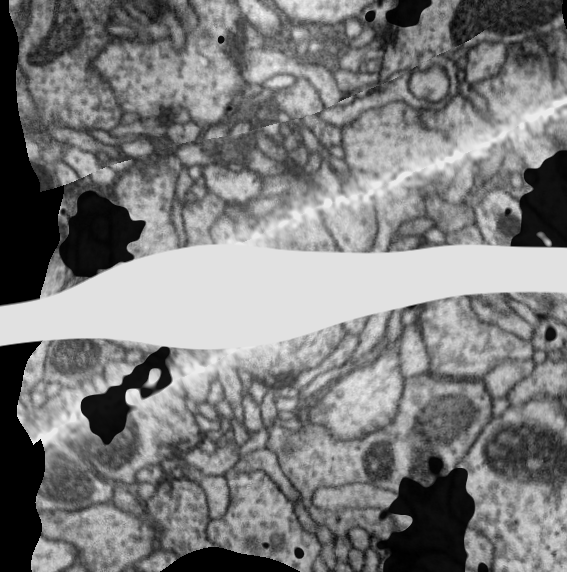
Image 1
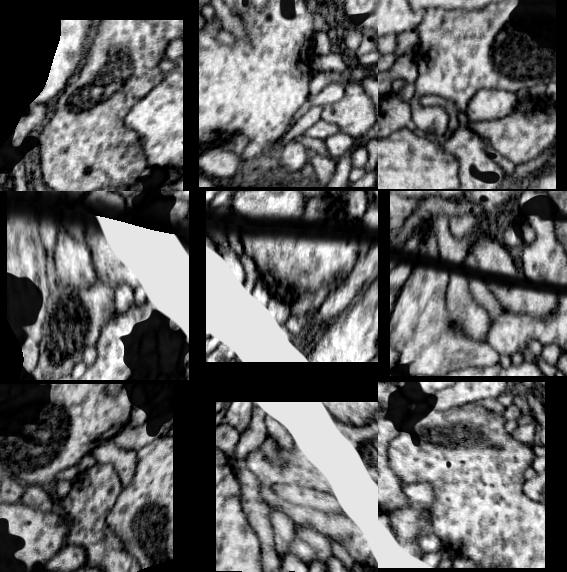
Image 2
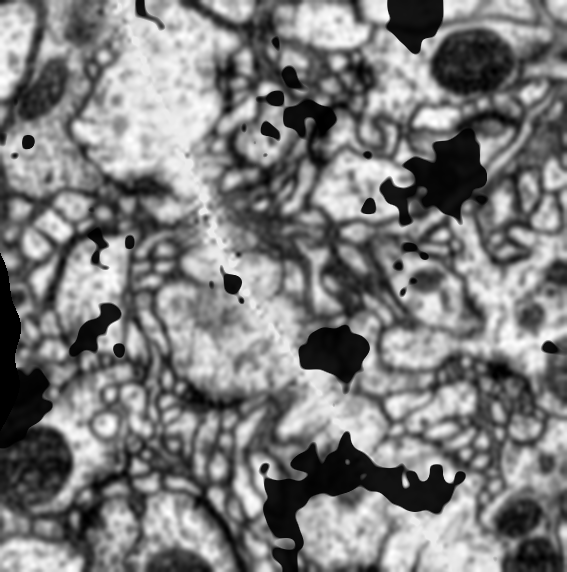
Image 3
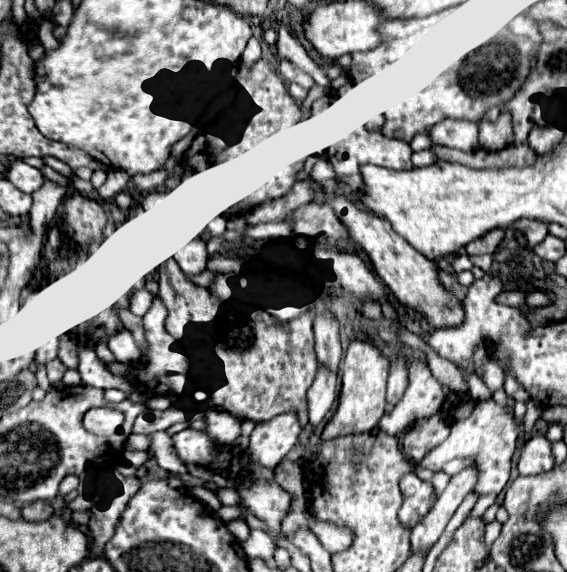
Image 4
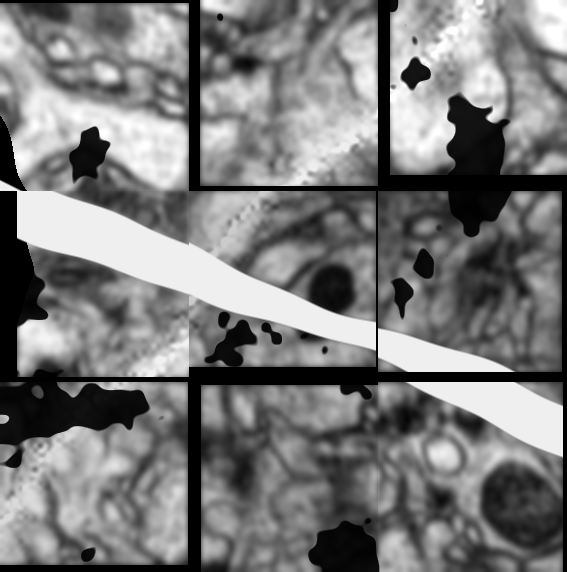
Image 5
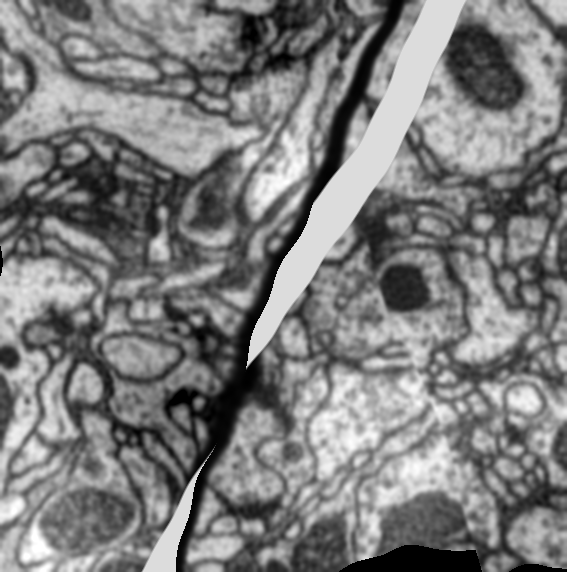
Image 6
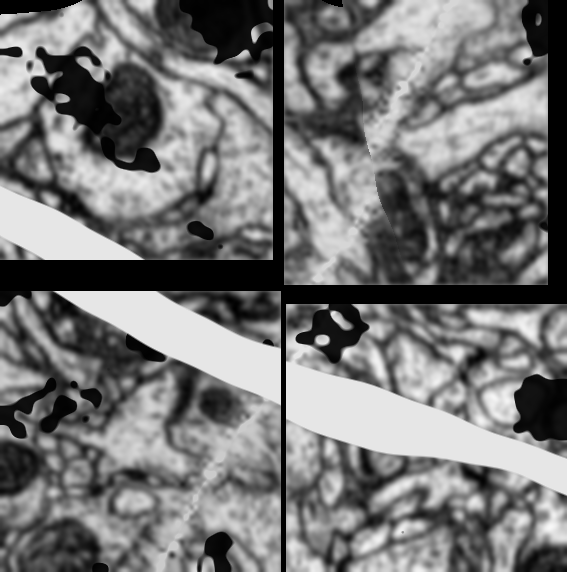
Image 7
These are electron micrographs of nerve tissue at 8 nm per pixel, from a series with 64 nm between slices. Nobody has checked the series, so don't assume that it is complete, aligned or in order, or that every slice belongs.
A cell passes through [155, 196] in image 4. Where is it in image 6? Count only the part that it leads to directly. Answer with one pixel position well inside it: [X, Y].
[433, 226]

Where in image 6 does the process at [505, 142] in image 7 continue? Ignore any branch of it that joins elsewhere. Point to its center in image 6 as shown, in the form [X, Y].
[105, 146]

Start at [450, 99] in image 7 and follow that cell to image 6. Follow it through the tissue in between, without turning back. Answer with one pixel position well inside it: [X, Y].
[184, 87]

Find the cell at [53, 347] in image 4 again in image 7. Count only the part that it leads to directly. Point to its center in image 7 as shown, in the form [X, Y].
[55, 462]

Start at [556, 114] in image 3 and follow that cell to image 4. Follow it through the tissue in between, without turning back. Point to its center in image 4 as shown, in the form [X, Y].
[541, 141]

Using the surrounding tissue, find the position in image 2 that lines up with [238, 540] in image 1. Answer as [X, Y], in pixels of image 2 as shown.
[137, 519]

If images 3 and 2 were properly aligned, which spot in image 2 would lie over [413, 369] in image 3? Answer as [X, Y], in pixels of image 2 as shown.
[473, 345]

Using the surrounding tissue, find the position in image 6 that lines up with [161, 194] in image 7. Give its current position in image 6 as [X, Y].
[460, 152]

